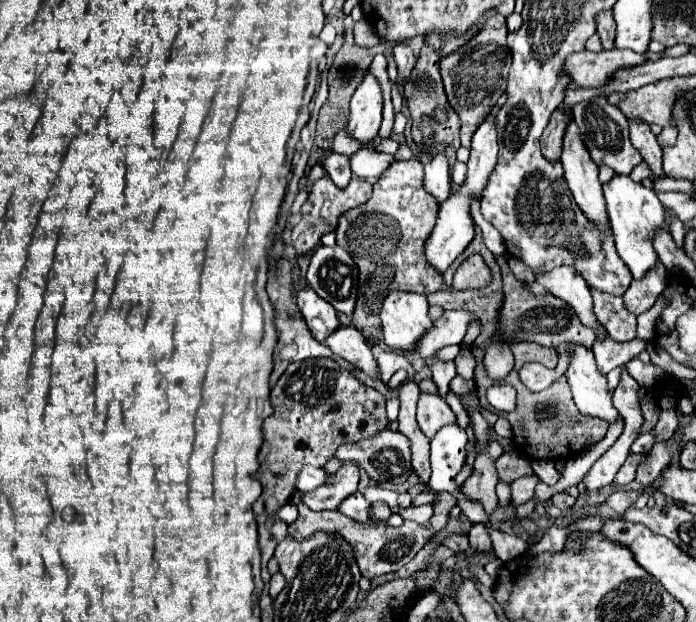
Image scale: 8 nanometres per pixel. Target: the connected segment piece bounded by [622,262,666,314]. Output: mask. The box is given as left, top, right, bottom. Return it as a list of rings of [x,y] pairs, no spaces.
[[[658,262],[654,266],[654,270],[650,268],[648,272],[650,272],[650,276],[644,276],[640,280],[632,280],[630,288],[622,296],[624,306],[632,314],[642,314],[642,312],[650,310],[666,286],[666,270],[664,270],[662,262]]]

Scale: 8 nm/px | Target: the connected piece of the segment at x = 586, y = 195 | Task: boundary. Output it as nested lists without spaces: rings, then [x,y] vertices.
[[[572,118],[568,120],[564,132],[560,160],[564,164],[564,180],[568,182],[574,200],[584,210],[584,214],[590,216],[590,220],[604,226],[608,222],[608,214],[604,208],[602,184],[598,180],[598,166],[592,162],[590,152],[584,146],[576,122]]]

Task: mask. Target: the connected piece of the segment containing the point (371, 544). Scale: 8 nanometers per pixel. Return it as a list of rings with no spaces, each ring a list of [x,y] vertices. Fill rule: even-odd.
[[[442,492],[434,504],[434,516],[432,516],[432,530],[424,530],[420,524],[412,522],[412,520],[406,520],[400,528],[392,528],[388,522],[384,520],[376,520],[376,522],[366,522],[366,524],[360,524],[360,522],[354,522],[354,520],[348,520],[348,516],[340,514],[340,512],[314,512],[310,510],[306,504],[298,504],[298,520],[292,522],[288,526],[288,534],[294,538],[294,540],[306,540],[306,538],[312,538],[316,532],[328,532],[328,534],[338,534],[342,536],[348,544],[352,544],[354,548],[354,556],[356,556],[356,562],[358,562],[358,568],[362,572],[364,578],[372,580],[376,576],[384,576],[384,574],[390,574],[390,572],[396,572],[400,570],[402,566],[406,566],[414,556],[416,552],[428,544],[430,540],[434,540],[434,536],[446,526],[448,518],[448,510],[452,506],[456,506],[458,500],[448,494],[448,492]]]

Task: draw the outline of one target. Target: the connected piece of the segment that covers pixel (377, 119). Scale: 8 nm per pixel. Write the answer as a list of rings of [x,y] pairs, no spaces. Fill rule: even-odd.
[[[366,70],[362,84],[356,88],[350,102],[348,134],[360,142],[370,142],[378,136],[382,122],[382,86],[378,78]]]

